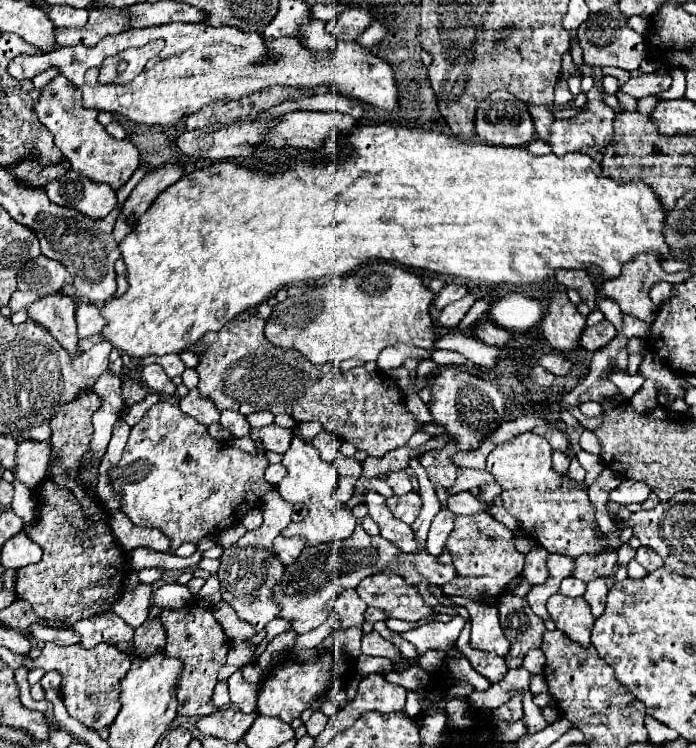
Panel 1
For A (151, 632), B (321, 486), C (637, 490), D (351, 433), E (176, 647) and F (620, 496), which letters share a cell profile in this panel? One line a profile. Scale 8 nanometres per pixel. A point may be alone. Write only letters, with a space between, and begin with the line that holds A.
A
B
C F
D
E

